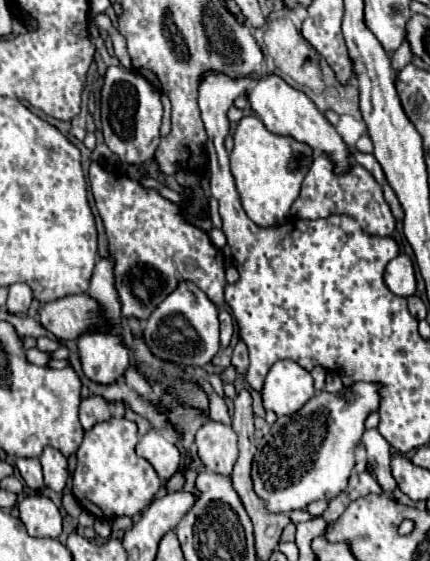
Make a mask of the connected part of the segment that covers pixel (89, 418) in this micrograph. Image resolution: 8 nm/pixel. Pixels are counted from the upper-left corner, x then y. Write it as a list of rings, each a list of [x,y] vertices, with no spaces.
[[[89,396],[89,398],[81,400],[79,422],[81,422],[83,430],[91,430],[97,422],[103,422],[109,418],[111,418],[109,404],[101,396]]]

